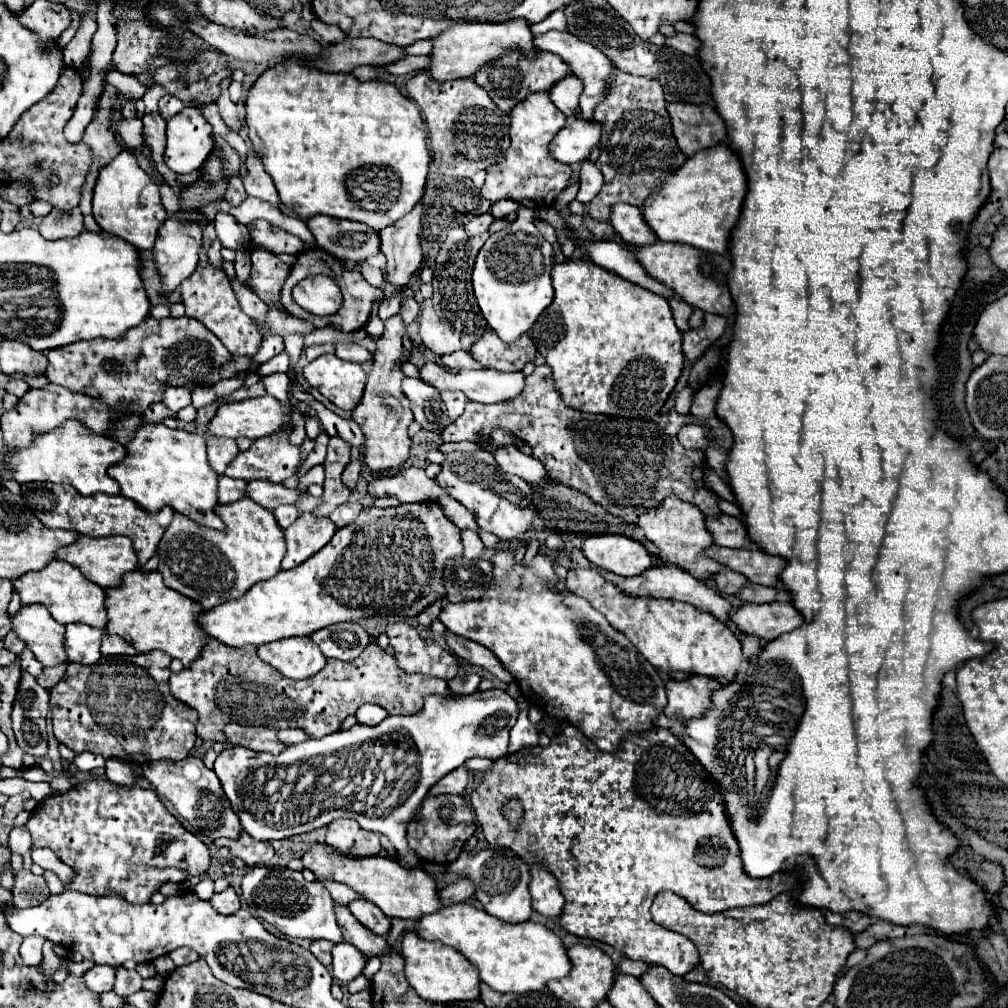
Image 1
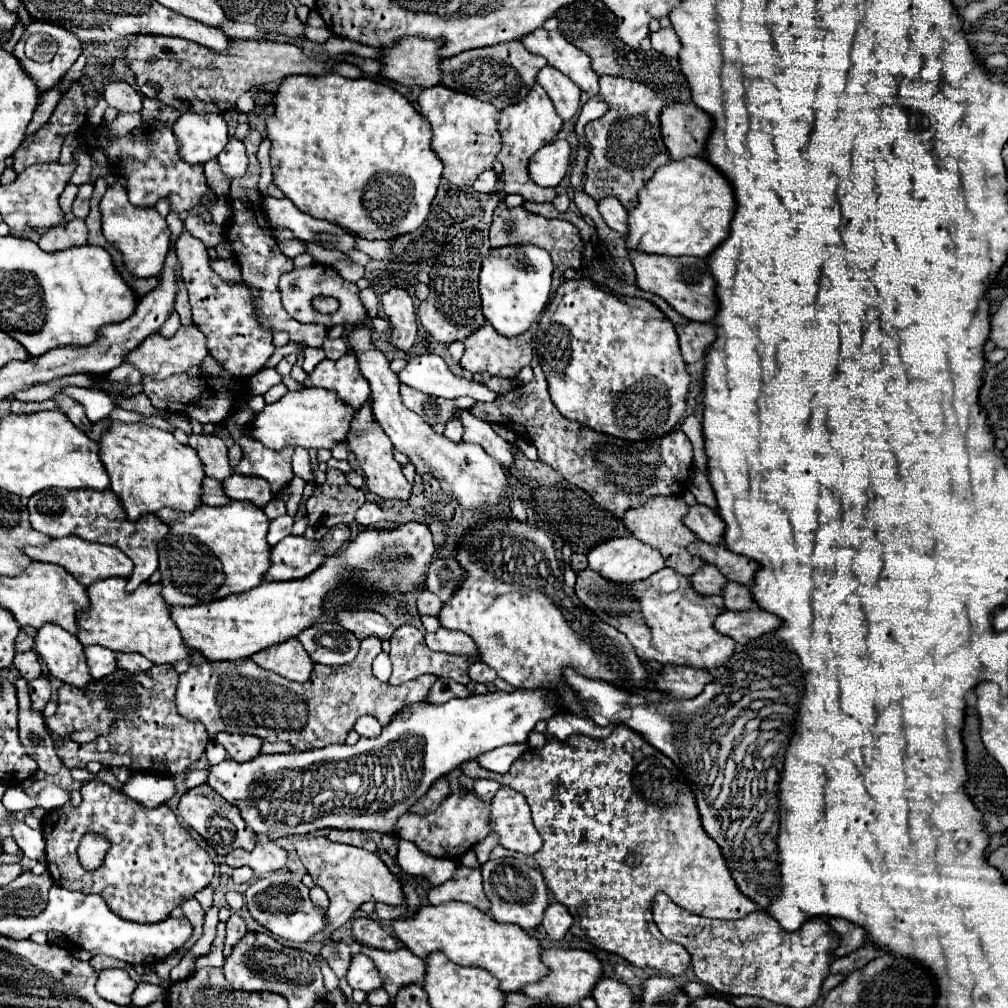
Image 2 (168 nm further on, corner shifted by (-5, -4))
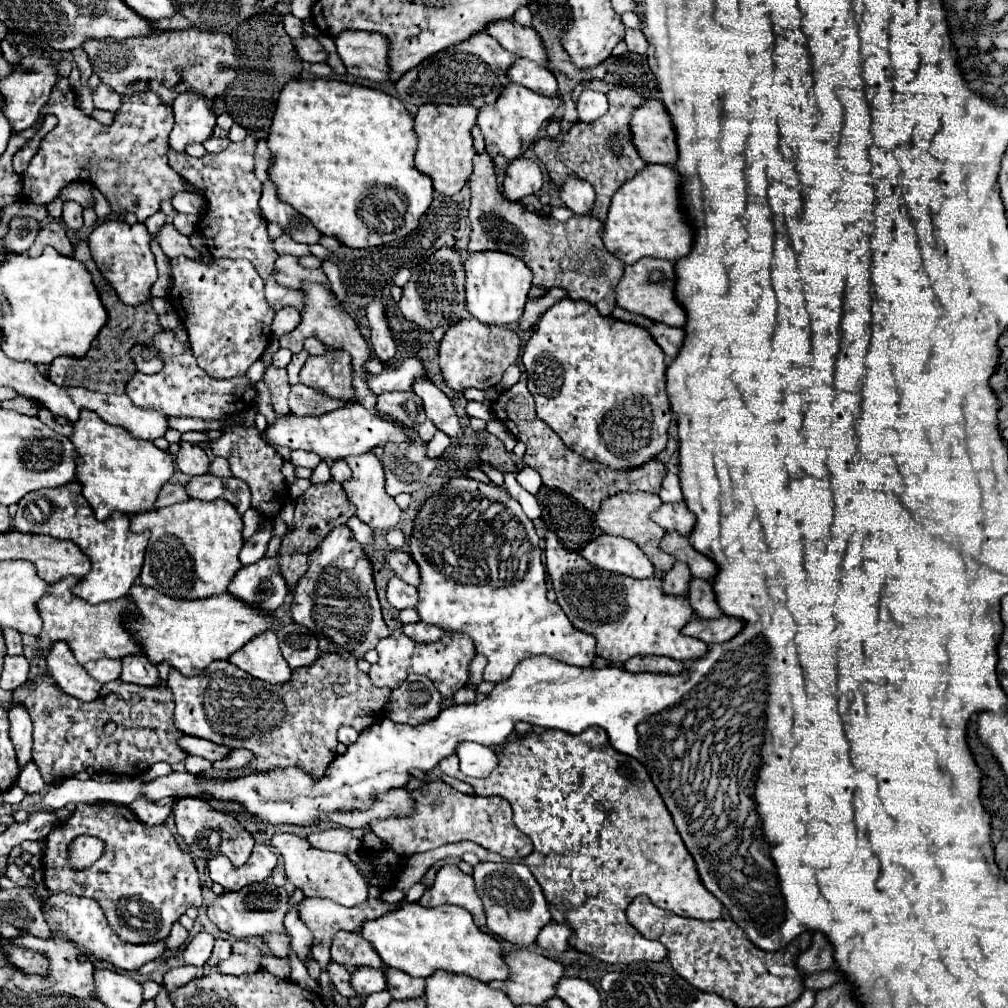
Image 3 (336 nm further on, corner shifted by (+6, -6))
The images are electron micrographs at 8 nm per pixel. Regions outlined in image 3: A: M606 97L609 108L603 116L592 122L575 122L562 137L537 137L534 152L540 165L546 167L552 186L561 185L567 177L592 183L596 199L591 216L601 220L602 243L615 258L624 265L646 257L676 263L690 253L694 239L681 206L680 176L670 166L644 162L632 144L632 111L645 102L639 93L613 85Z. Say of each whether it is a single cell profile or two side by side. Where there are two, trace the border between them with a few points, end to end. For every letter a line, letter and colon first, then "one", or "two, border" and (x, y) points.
A: two, border (647, 163), (611, 196), (602, 223)

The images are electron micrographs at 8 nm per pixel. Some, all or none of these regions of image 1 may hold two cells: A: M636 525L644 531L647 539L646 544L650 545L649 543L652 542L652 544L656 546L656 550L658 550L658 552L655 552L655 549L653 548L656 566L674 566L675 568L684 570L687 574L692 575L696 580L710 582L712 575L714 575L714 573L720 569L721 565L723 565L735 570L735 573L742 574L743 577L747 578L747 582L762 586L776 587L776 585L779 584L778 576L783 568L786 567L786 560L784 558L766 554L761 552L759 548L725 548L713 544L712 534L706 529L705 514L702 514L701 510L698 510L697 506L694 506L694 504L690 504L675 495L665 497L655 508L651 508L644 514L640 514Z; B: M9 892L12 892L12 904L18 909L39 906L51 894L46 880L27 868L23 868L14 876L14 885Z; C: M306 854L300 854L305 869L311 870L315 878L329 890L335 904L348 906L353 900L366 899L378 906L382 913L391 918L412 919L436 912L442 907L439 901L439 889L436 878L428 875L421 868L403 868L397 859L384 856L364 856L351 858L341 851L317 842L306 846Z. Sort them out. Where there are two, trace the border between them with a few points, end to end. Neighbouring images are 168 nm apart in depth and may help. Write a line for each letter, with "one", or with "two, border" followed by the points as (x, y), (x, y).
A: two, border (712, 544), (704, 553), (721, 564)
B: one
C: two, border (321, 881), (323, 879), (331, 879), (345, 883), (363, 898)

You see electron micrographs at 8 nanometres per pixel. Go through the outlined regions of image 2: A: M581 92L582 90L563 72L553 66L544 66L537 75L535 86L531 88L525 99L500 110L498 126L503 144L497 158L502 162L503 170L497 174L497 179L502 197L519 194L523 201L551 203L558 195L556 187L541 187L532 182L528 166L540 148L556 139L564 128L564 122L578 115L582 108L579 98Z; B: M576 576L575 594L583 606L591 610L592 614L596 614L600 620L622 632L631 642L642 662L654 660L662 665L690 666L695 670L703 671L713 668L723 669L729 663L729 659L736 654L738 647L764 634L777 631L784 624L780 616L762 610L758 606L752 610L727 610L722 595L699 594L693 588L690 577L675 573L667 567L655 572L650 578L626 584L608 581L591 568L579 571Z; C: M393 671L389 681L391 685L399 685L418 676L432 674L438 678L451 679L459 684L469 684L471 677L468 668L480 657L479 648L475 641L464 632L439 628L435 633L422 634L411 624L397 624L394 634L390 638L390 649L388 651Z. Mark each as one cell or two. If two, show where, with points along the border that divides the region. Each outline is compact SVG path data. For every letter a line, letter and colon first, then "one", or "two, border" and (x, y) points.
A: two, border (536, 83), (544, 89), (556, 113), (564, 121)
B: two, border (725, 609), (714, 620), (713, 625), (738, 646)
C: two, border (424, 635), (424, 642), (433, 650), (472, 656), (475, 659)

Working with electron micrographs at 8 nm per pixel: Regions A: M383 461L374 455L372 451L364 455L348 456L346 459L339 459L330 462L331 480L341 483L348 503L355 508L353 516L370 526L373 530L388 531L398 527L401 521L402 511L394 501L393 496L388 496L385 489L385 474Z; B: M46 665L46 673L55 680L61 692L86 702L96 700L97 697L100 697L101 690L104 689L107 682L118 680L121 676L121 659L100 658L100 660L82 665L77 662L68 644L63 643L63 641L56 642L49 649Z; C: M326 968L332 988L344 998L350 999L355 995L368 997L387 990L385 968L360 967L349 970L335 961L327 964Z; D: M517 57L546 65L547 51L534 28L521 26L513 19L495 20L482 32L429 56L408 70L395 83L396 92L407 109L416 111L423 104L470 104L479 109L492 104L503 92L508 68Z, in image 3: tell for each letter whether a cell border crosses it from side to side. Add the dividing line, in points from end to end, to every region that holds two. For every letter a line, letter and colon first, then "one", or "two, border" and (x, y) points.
A: two, border (345, 459), (351, 473), (341, 483)
B: two, border (83, 665), (84, 670), (103, 685)
C: two, border (351, 970), (350, 983), (356, 994)
D: two, border (483, 31), (506, 50), (517, 56)

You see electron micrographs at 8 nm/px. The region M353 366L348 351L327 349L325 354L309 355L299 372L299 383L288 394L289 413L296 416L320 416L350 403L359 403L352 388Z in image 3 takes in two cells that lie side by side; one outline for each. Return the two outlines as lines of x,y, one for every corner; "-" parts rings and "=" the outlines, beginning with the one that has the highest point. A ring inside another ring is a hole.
327,349
325,354
309,355
302,370
299,372
299,383
336,399
350,399
355,395
352,388
353,366
348,351
=
303,383
291,385
287,401
289,413
300,417
328,414
350,403
359,403
359,399
355,395
350,399
331,398

